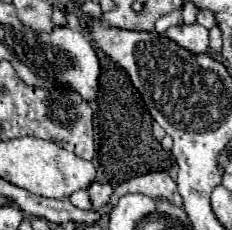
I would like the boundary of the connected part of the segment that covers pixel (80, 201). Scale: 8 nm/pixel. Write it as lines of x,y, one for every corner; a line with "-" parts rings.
78,190
78,192
74,192
74,194
70,196
70,202
72,202
76,208
82,208
82,210
90,210
90,208
92,208
86,190

